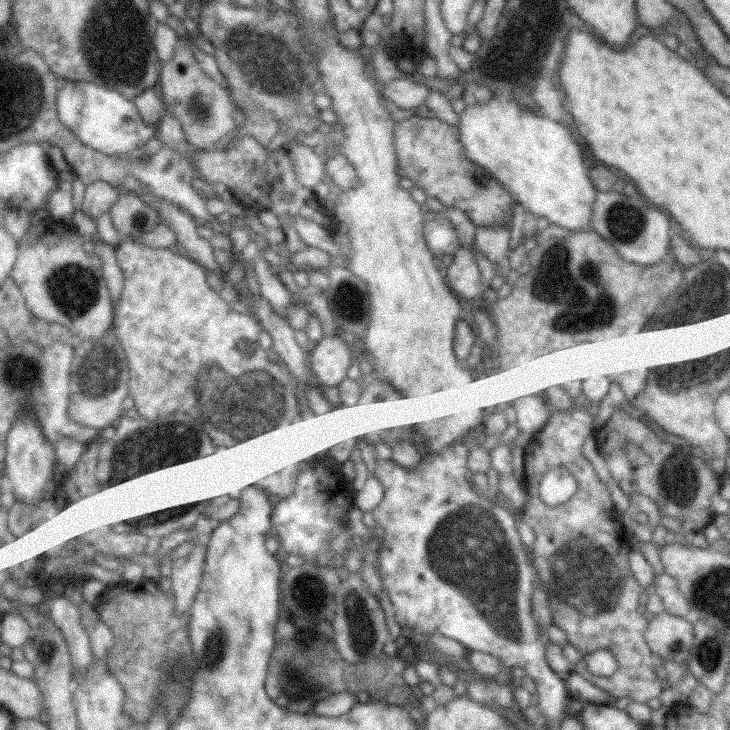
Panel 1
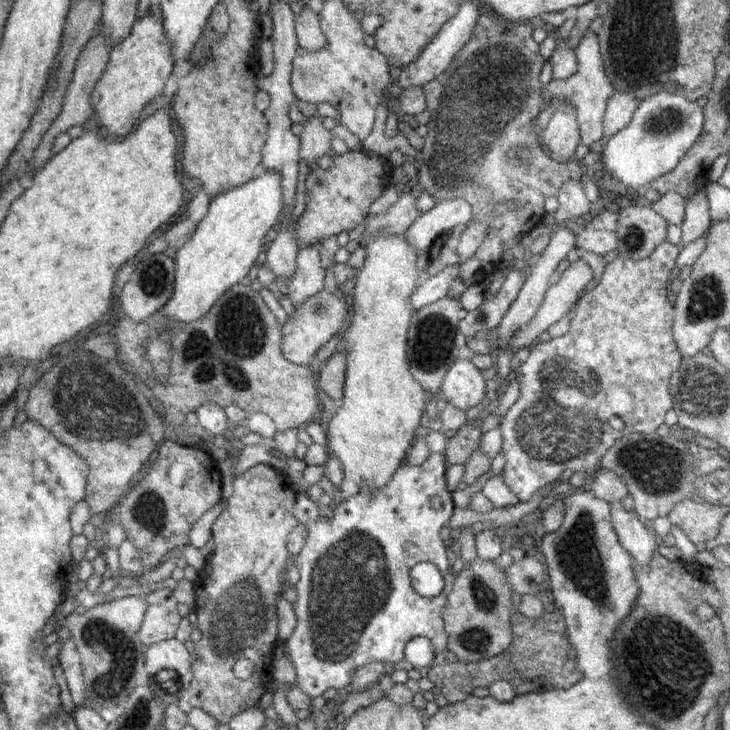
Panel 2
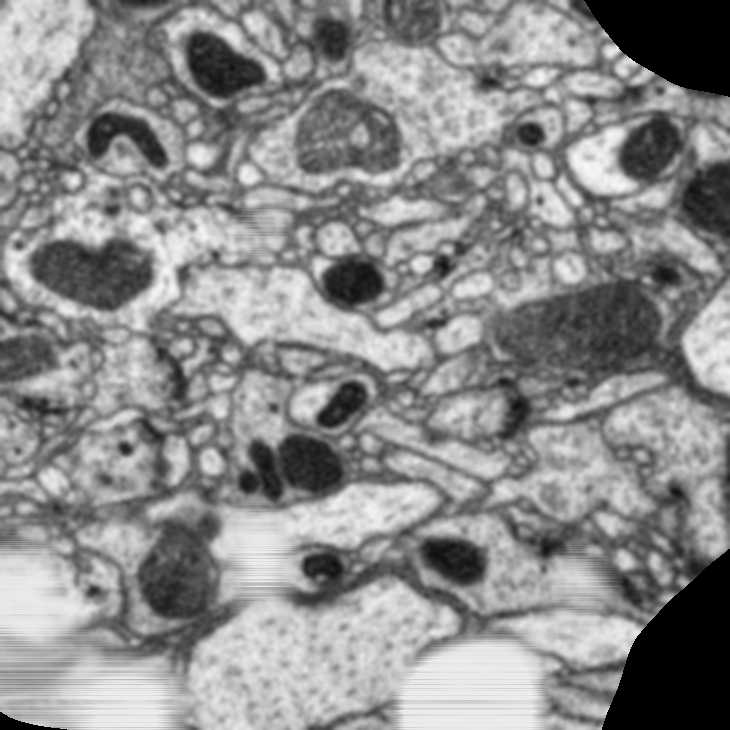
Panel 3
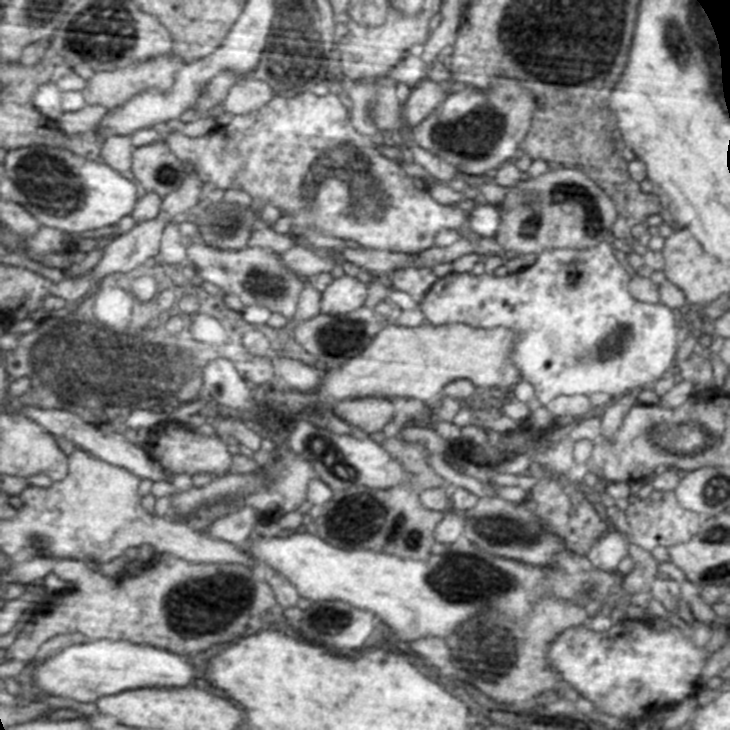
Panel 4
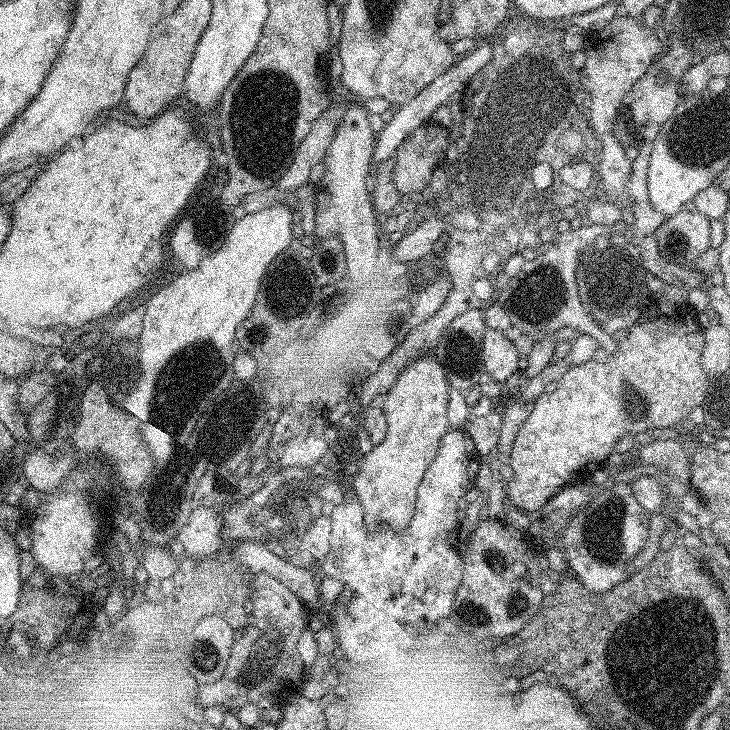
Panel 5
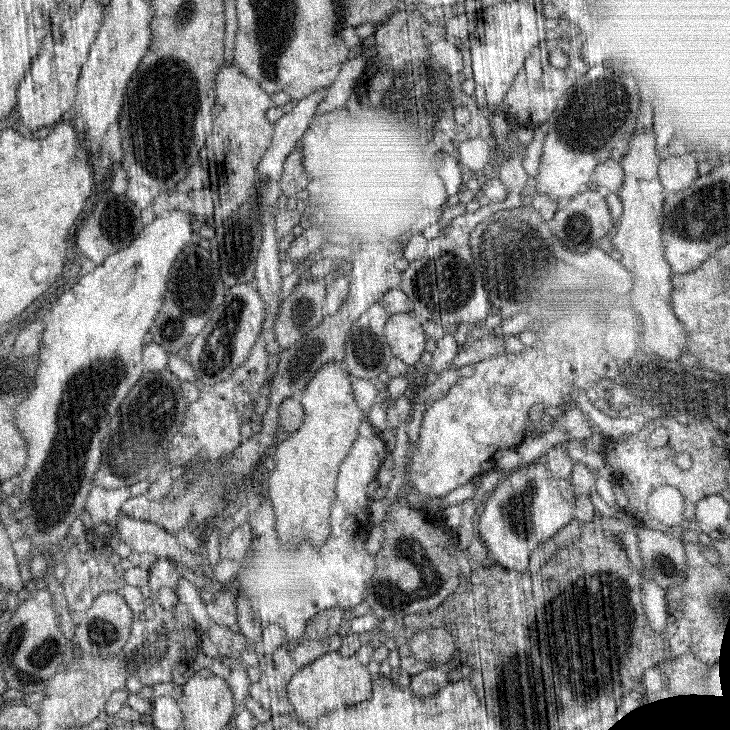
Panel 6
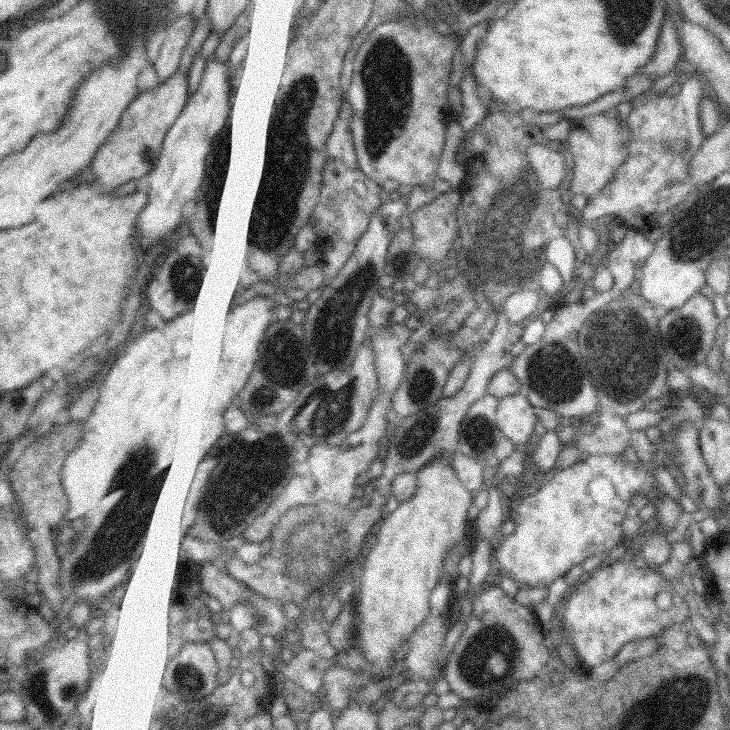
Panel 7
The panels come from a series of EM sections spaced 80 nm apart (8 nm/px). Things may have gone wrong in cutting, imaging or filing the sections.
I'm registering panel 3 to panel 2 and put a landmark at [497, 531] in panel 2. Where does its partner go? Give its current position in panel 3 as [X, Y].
[210, 153]

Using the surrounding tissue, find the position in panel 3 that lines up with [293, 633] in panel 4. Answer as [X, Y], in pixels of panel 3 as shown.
[366, 580]

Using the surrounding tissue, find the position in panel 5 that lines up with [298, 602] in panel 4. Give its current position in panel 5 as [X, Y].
[230, 208]

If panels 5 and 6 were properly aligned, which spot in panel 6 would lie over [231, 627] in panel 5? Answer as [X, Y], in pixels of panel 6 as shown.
[126, 607]

